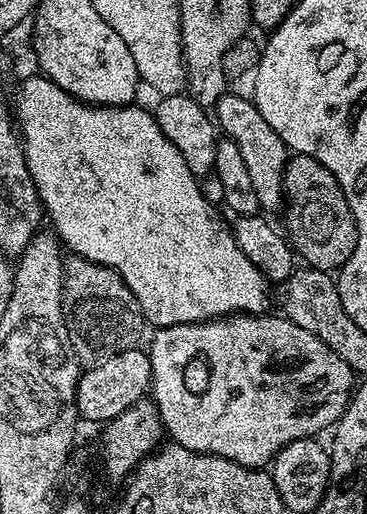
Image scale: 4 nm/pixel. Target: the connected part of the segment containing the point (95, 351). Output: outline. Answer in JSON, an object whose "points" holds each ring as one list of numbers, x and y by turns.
{"points":[[70,255,63,260,62,314,66,317,70,347,86,367,135,348,142,337,142,308,128,283,114,269,84,257]]}

